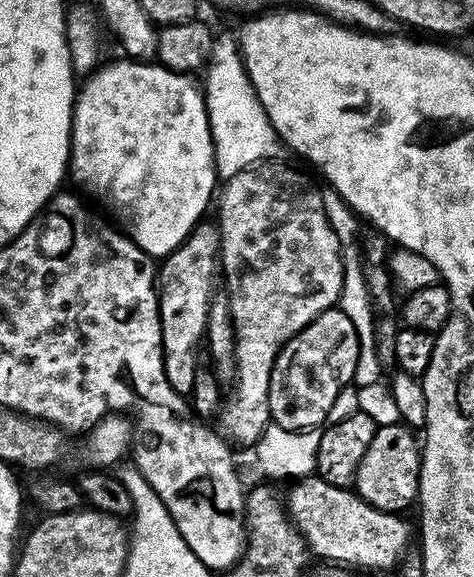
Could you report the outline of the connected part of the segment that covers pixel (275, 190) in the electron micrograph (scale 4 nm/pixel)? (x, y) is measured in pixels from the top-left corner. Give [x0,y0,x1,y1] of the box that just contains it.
[218,159,343,446]

